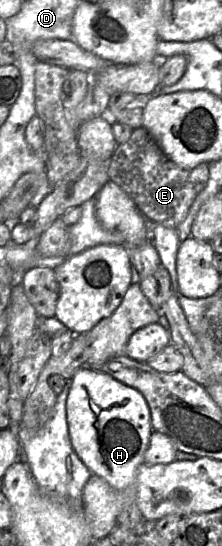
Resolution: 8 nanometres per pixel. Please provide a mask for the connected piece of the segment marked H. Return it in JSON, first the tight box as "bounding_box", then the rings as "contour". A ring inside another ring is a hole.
{"bounding_box":[66,366,153,528],"contour":[[[87,366],[79,368],[69,383],[66,413],[72,447],[91,474],[103,478],[122,495],[117,522],[133,528],[145,520],[137,505],[135,483],[153,432],[147,401],[136,389]]]}

